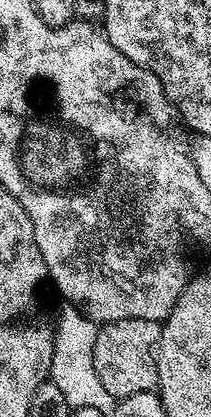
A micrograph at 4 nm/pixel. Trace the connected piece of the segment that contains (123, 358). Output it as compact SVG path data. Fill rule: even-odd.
M118 319L101 324L96 330L94 343L94 371L102 379L102 387L114 398L151 393L158 386L158 339L161 322L150 319Z

